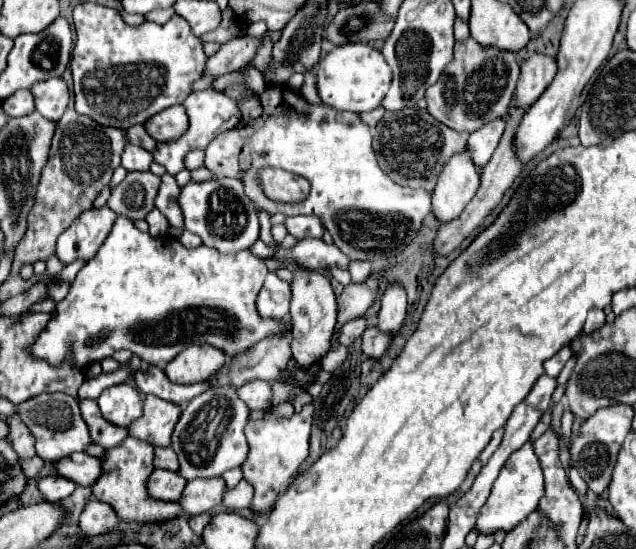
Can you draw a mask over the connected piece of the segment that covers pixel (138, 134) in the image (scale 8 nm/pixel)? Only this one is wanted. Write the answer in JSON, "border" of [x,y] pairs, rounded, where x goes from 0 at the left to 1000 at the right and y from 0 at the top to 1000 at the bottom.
{"border":[[[214,228],[214,231],[201,235],[201,253],[204,253],[204,260],[214,260],[214,264],[226,268],[230,275],[245,271],[245,257],[239,257],[239,250],[233,246],[226,228]]]}

